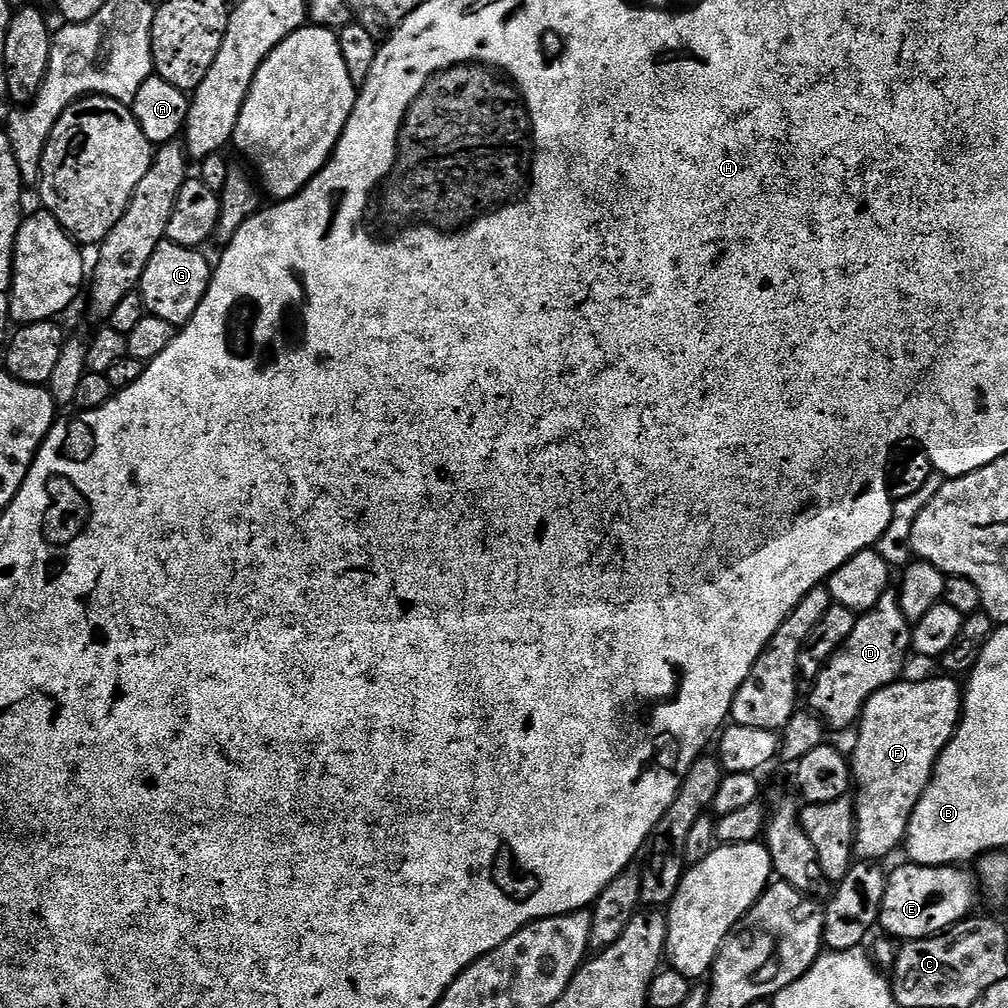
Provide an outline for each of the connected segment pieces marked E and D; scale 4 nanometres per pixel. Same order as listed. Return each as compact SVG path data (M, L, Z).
M903 863L888 872L886 894L882 898L879 927L885 928L889 932L885 932L889 937L895 938L897 941L900 939L900 942L923 940L925 936L947 932L952 925L959 924L961 920L966 920L973 915L972 903L976 900L976 892L978 896L978 884L971 871L969 871L970 873L963 872L963 867L960 866Z
M889 590L878 598L878 606L857 619L850 638L839 648L810 685L811 711L815 712L829 729L848 728L857 723L866 702L880 688L901 679L904 663L910 657L912 629L900 609L899 591Z

